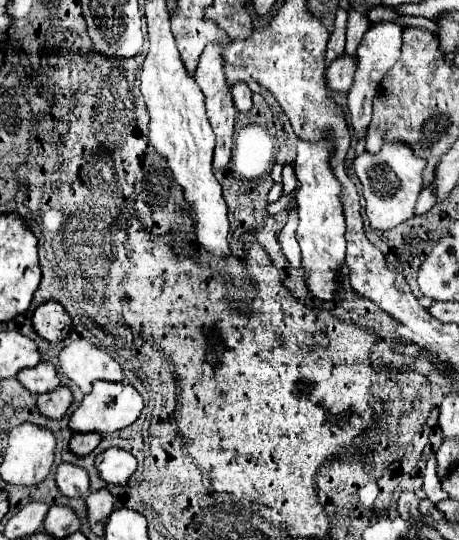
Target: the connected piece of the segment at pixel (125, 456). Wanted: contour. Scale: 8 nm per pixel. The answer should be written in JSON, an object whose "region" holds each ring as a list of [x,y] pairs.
{"region":[[[107,448],[105,452],[95,456],[95,468],[103,482],[125,486],[129,476],[137,468],[137,460],[121,448]]]}

